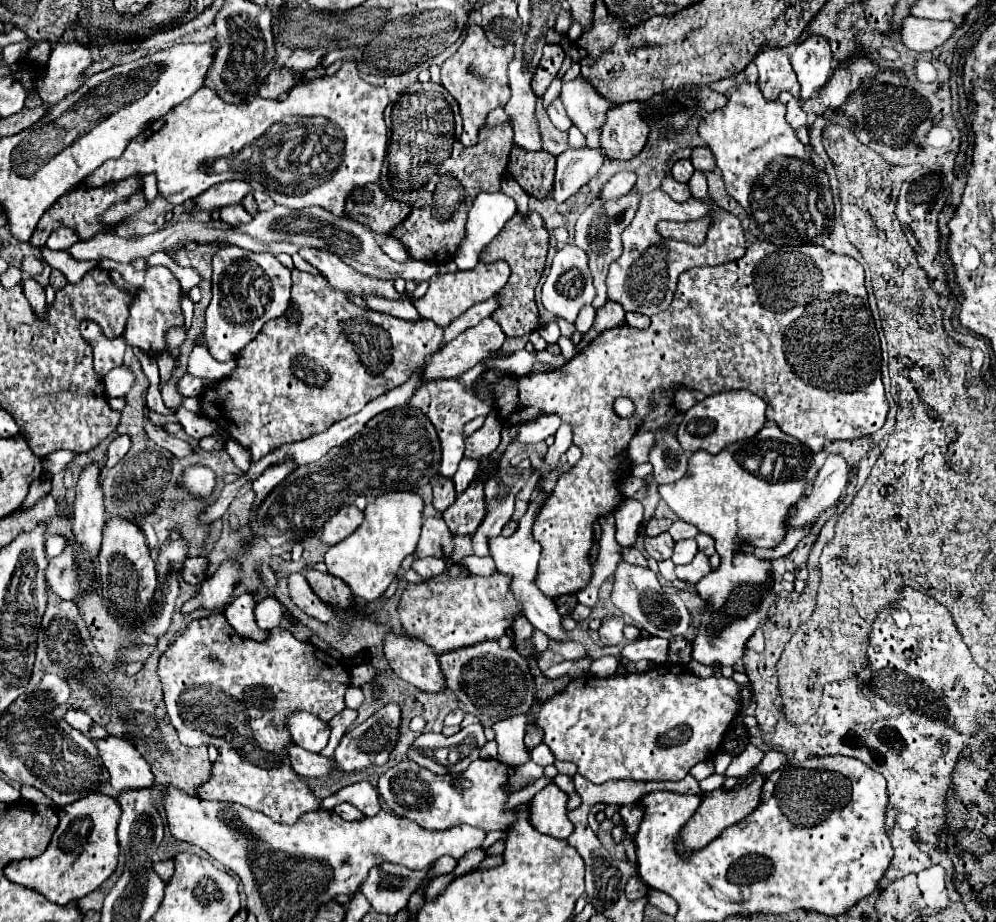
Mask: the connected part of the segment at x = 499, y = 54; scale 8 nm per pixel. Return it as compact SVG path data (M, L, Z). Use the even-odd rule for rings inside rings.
M469 27L463 45L457 49L453 57L449 57L441 65L441 85L453 95L459 103L461 117L463 117L463 133L461 143L465 147L473 147L477 143L479 131L485 127L487 113L503 107L509 101L509 79L507 79L507 65L513 61L513 45L493 47L481 27Z

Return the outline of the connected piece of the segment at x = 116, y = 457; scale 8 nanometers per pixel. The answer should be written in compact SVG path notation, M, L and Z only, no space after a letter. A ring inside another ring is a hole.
M127 435L115 437L107 447L107 467L113 467L117 461L121 461L121 457L129 451L129 445L131 445L131 441Z

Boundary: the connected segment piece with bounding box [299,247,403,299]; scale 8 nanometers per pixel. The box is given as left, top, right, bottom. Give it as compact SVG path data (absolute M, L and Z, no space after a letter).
M303 247L299 249L299 255L315 267L329 283L333 291L349 293L365 297L365 295L375 295L383 299L403 299L393 287L391 279L377 279L377 277L367 277L363 273L357 273L355 269L349 269L339 257L333 257L333 253L321 253L319 249L313 247Z

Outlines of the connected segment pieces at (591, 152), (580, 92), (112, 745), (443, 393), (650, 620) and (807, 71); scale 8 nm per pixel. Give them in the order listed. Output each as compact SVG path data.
M567 149L557 157L553 199L563 203L575 195L589 179L595 177L599 167L605 163L605 157L599 149Z
M581 77L563 83L559 97L565 105L569 119L575 127L579 127L583 135L587 135L591 129L601 129L607 121L609 109L613 109L613 103L599 97L599 93Z
M109 735L105 739L97 739L95 745L111 775L113 789L153 789L157 785L147 761L129 741Z
M431 379L431 381L423 381L421 387L413 393L411 401L413 407L423 409L423 413L431 419L431 423L435 425L439 439L441 439L441 447L443 447L443 461L441 461L441 469L439 469L439 477L441 479L451 479L457 471L459 461L463 459L463 451L465 451L465 435L463 435L463 427L479 417L479 415L487 415L491 409L489 405L481 405L481 401L477 401L477 397L473 397L473 393L469 393L469 389L459 383L457 379Z
M621 561L613 575L613 605L627 617L631 617L641 629L645 629L651 637L673 639L677 635L685 635L691 625L691 615L683 603L683 599L675 593L667 593L661 589L657 575L651 569L629 565Z
M809 35L805 41L797 43L791 65L801 83L801 99L809 99L825 81L831 77L833 51L829 49L829 39L823 35Z

